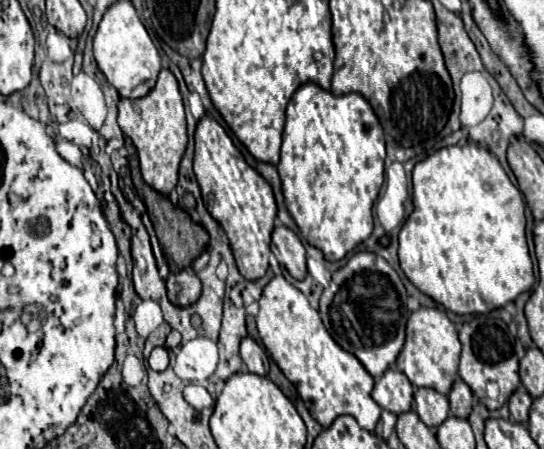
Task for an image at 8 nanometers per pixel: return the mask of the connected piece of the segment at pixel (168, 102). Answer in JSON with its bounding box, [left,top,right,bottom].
[118,69,188,195]

